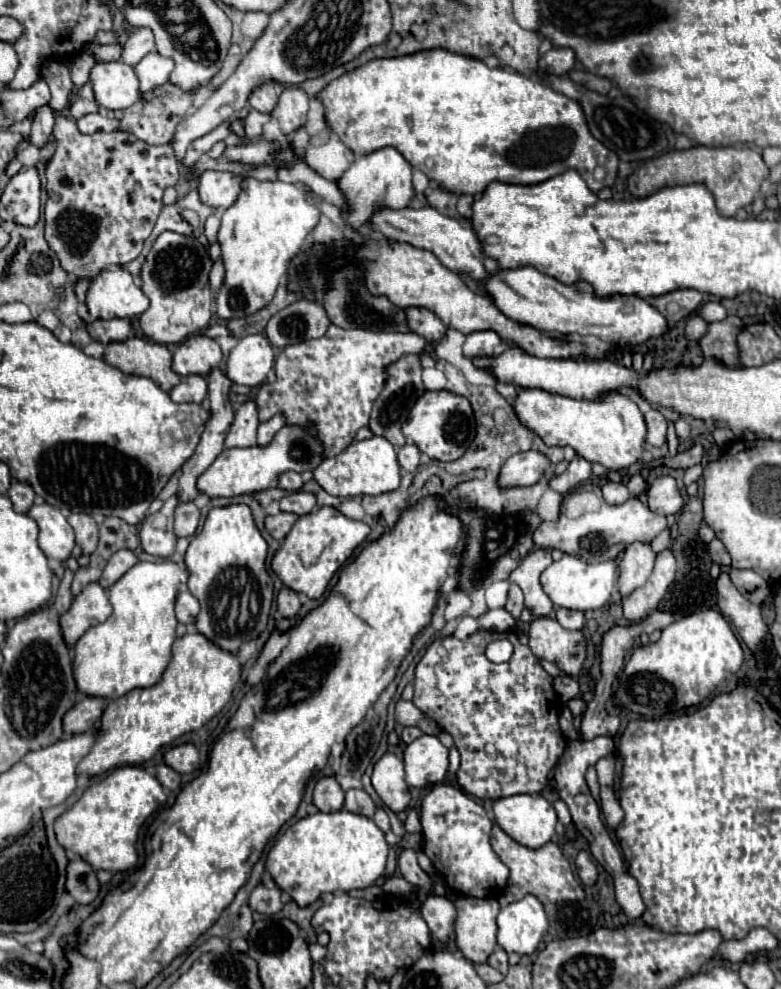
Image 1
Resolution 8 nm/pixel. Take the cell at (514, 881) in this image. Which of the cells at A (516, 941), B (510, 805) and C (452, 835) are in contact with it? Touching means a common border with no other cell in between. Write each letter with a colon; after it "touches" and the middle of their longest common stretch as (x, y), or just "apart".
A: touches (530, 894)
B: touches (517, 841)
C: touches (499, 857)

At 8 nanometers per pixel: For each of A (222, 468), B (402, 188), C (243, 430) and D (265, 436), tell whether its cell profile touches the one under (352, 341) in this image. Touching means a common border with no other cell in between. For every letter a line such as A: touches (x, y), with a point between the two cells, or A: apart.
A: touches (311, 432)
B: apart
C: touches (257, 408)
D: touches (275, 414)

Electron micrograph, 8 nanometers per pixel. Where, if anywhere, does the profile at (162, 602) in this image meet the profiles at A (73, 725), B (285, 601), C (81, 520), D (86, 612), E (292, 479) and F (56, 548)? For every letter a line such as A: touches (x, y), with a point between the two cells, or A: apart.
A: touches (94, 696)
B: apart
C: apart
D: touches (96, 623)
E: apart
F: apart

